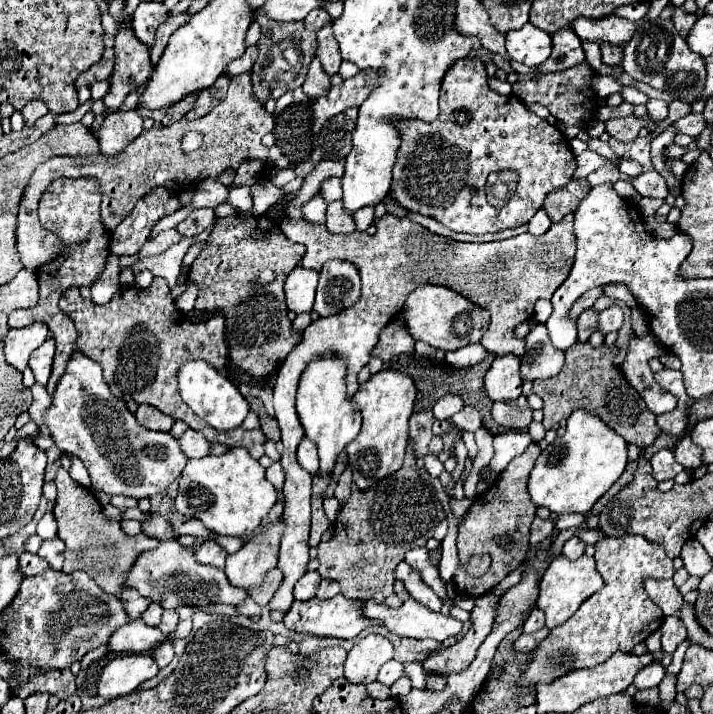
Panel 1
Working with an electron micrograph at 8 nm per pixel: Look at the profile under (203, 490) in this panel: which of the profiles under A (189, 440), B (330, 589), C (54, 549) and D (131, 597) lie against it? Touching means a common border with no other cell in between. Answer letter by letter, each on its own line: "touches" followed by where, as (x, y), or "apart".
A: touches (199, 457)
B: apart
C: apart
D: apart

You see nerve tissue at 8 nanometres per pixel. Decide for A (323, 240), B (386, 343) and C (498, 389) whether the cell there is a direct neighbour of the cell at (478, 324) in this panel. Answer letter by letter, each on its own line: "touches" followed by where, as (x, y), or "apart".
A: touches (455, 292)
B: touches (408, 331)
C: apart

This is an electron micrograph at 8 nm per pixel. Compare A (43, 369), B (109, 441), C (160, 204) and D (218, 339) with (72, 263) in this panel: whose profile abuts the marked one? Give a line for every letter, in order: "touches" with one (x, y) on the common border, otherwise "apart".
A: touches (53, 358)
B: touches (63, 373)
C: touches (108, 242)
D: touches (68, 316)

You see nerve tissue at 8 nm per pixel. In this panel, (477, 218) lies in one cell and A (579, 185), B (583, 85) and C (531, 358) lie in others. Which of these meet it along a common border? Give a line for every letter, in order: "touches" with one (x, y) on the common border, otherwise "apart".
A: touches (553, 190)
B: touches (519, 99)
C: apart

